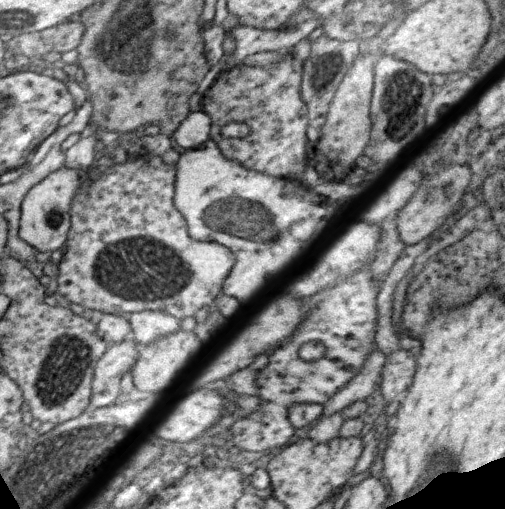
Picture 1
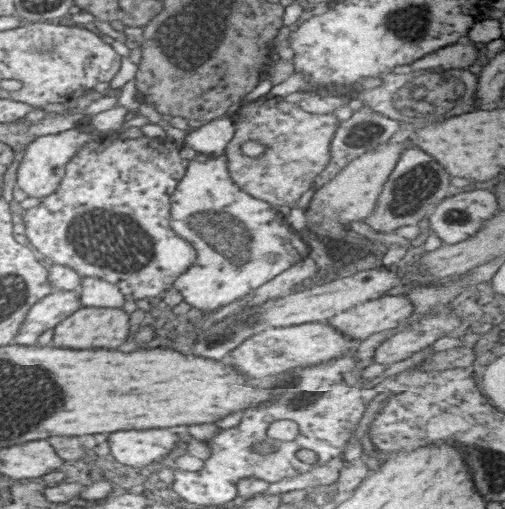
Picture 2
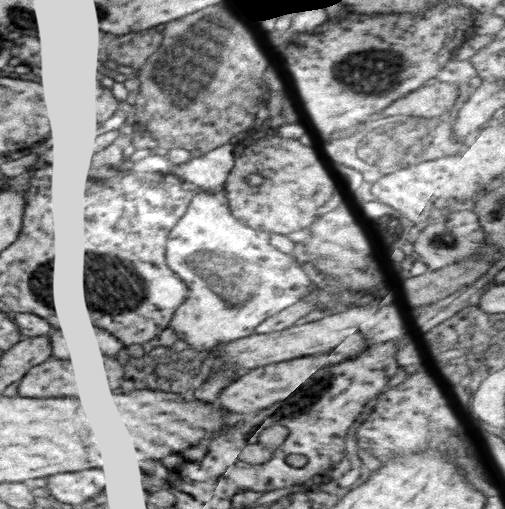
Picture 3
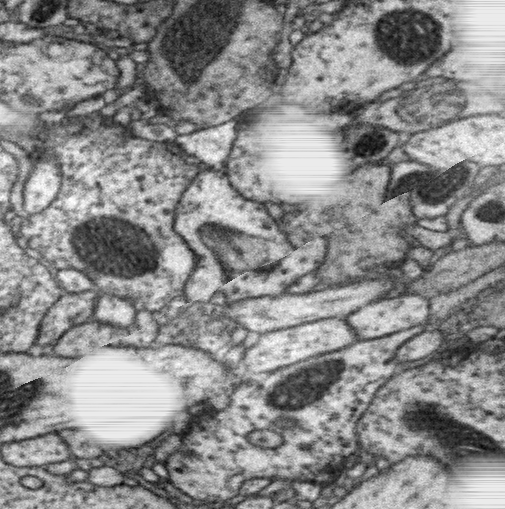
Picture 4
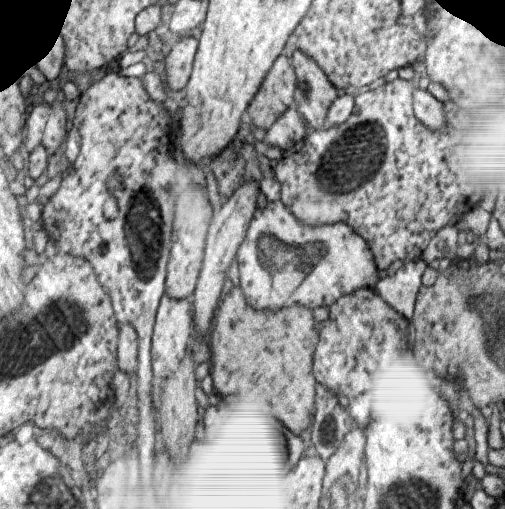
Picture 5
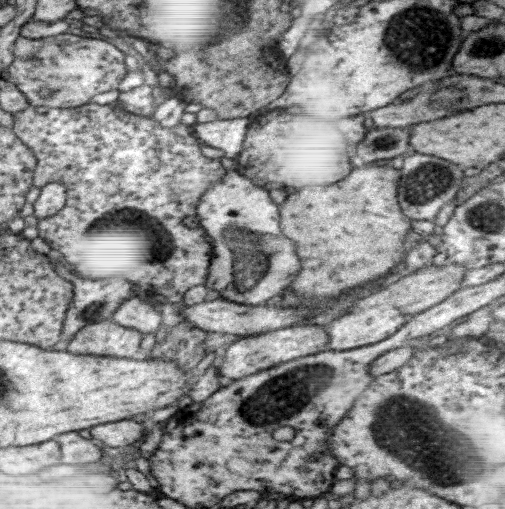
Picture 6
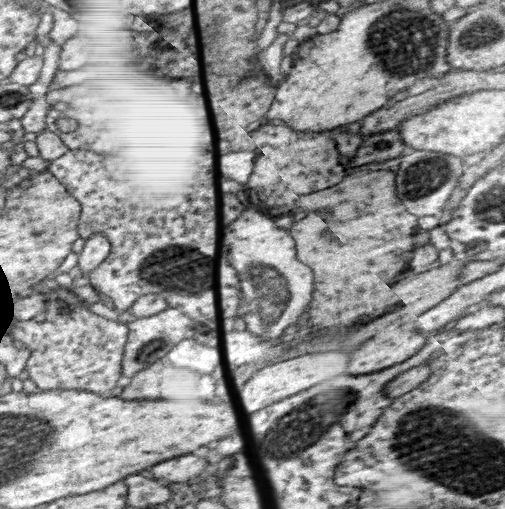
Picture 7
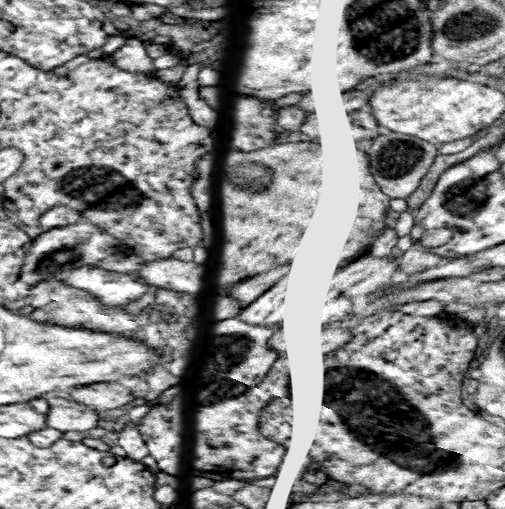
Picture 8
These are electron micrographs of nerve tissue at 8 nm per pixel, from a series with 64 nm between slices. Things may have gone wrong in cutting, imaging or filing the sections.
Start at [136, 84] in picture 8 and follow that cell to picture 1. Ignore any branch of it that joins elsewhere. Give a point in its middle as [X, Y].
[130, 248]

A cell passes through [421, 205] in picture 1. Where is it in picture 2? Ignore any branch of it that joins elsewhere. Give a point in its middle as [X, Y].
[402, 345]

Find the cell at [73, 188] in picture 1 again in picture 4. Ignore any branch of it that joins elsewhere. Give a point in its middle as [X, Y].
[41, 186]

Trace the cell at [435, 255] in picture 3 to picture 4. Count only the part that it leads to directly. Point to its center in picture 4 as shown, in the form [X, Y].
[499, 215]

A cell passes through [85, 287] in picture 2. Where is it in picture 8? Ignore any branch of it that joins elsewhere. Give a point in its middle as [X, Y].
[112, 286]

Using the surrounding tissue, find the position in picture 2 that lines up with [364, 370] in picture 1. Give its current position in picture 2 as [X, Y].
[320, 462]

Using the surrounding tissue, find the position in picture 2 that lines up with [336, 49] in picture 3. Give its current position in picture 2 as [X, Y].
[382, 0]

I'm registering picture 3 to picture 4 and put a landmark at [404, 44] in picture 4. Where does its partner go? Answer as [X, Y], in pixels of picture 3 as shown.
[364, 84]

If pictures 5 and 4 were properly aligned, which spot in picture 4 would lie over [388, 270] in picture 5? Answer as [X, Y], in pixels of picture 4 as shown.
[200, 163]

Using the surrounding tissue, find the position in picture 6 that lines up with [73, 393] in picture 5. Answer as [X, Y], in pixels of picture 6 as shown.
[463, 386]

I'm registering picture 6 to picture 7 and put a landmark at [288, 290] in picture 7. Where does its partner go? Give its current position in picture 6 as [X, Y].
[265, 262]

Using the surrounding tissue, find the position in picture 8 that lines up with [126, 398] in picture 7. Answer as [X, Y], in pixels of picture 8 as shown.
[38, 317]

